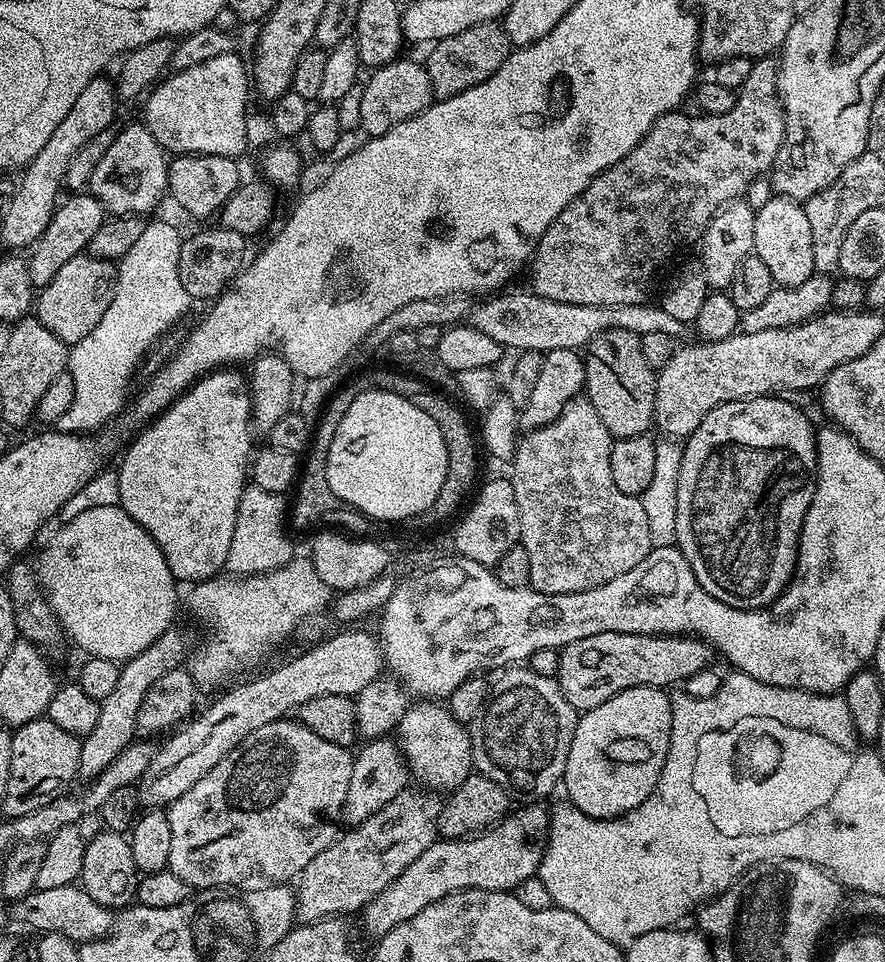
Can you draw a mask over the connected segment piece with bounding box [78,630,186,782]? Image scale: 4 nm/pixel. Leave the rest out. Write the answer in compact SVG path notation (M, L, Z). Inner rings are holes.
M169 630L163 632L150 646L146 646L142 654L123 661L114 690L105 700L100 701L100 713L94 730L90 730L90 734L80 741L78 776L81 781L83 779L86 780L84 782L94 781L96 776L102 774L108 766L115 762L118 754L122 754L124 748L133 744L137 739L138 710L142 706L142 698L146 698L146 690L150 690L150 686L158 682L162 674L181 667L185 660L186 652L184 656L184 644L180 641L179 634L176 633L176 630Z

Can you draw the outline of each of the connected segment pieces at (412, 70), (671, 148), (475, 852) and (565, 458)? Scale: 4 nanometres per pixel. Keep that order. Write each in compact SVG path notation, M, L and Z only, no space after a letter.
M397 58L386 66L375 69L368 81L362 84L362 110L360 111L360 127L366 130L368 137L386 134L394 126L414 118L425 112L433 103L432 83L427 67L416 60Z
M775 55L759 57L752 65L750 78L746 78L746 82L738 90L734 106L726 114L687 116L684 110L677 110L667 112L665 116L656 119L654 126L642 138L642 142L638 146L634 146L634 150L630 150L630 154L626 154L626 158L622 158L614 166L607 168L605 172L599 172L590 182L590 186L586 186L586 190L582 190L582 194L578 194L578 198L574 198L574 202L570 202L570 206L566 206L566 210L562 210L562 214L558 214L558 218L554 218L554 222L550 222L546 234L542 234L537 240L535 253L530 261L530 269L532 268L531 291L556 303L574 303L581 306L620 307L649 303L650 296L648 295L651 294L652 287L656 284L656 275L683 248L688 248L691 244L699 245L704 239L705 230L710 226L716 213L724 205L741 199L748 190L748 184L754 182L759 176L765 175L771 169L774 158L780 149L780 143L784 141L784 113L780 106L779 92L776 89L777 71L778 60Z
M520 808L516 813L505 815L504 819L486 832L479 833L471 838L463 840L450 840L447 838L437 839L435 844L430 845L382 894L378 894L372 901L362 909L364 916L364 928L372 935L372 938L385 936L394 926L414 918L426 906L438 902L455 892L461 892L467 888L477 888L478 890L494 890L495 892L507 892L515 890L526 878L537 875L540 871L540 863L544 857L544 846L548 843L548 817L549 809L544 808Z
M577 398L571 400L562 410L562 414L550 424L544 425L527 433L528 437L521 439L516 446L516 454L510 461L512 473L510 479L514 486L514 498L518 502L518 514L520 515L520 543L523 544L526 554L530 554L530 587L536 592L541 592L547 596L556 594L570 594L571 592L581 592L590 590L594 586L602 586L618 574L626 574L642 562L652 553L654 547L650 538L650 526L646 523L646 510L642 510L642 502L630 494L622 494L618 486L614 486L614 478L610 475L610 450L612 449L614 438L602 426L602 418L598 418L598 410L594 410L592 403L587 398Z

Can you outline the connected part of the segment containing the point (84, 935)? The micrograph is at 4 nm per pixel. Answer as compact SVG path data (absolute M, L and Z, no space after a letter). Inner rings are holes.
M79 883L58 886L51 890L34 890L21 900L11 901L10 908L13 918L18 923L33 928L36 934L66 934L66 938L76 941L77 945L100 940L111 932L114 923L113 909L94 902L94 898L90 898L90 894L86 894L86 890Z

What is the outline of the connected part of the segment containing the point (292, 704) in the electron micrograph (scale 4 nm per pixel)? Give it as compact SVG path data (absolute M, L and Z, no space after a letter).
M340 632L306 649L301 656L271 668L221 691L201 716L193 715L163 741L165 744L161 748L153 751L150 766L146 766L138 781L138 795L145 809L160 810L182 798L194 782L206 778L206 774L210 774L230 750L250 738L254 730L262 730L262 726L270 722L285 719L295 713L302 702L322 694L355 698L381 675L382 648L373 633L371 636L368 632Z

